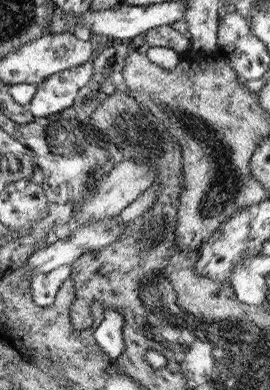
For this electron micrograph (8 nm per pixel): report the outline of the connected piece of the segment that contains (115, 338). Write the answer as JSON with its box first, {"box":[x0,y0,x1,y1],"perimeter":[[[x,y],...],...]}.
{"box":[94,308,124,361],"perimeter":[[[110,308],[104,312],[103,320],[95,330],[94,338],[99,346],[104,348],[104,352],[115,361],[124,351],[124,316]]]}

